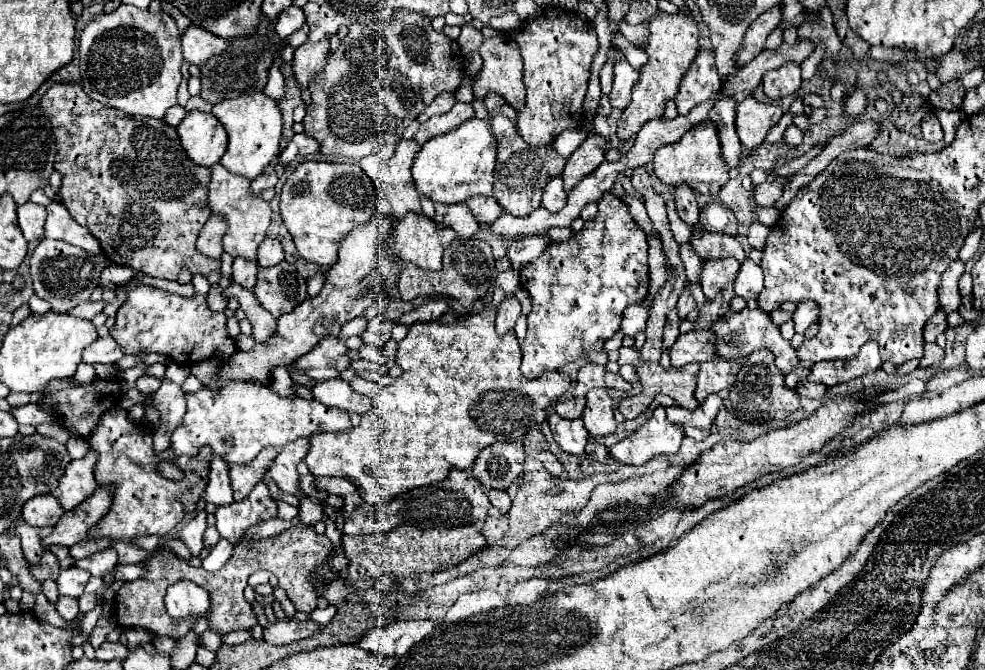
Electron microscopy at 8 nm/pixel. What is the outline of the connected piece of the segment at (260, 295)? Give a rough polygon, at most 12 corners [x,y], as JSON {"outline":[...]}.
{"outline":[[281,261],[253,293],[279,319],[307,299],[307,279]]}

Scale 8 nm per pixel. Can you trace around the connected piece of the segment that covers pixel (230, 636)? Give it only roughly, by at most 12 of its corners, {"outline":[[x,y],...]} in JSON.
{"outline":[[251,629],[231,631],[223,637],[223,643],[239,645],[251,639]]}

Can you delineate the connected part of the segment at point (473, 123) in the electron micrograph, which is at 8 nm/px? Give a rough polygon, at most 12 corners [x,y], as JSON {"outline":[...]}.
{"outline":[[471,117],[415,157],[419,193],[493,195],[497,139]]}

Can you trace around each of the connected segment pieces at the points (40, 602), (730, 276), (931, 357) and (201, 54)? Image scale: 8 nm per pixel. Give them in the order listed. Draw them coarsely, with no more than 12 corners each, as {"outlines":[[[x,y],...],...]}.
{"outlines":[[[43,593],[37,595],[33,613],[39,619],[67,627],[65,619],[57,613]],[[735,257],[703,261],[701,289],[713,301],[733,283],[741,263]],[[925,343],[919,367],[939,365],[945,351],[937,343]],[[195,25],[181,37],[183,57],[203,65],[225,39]]]}

